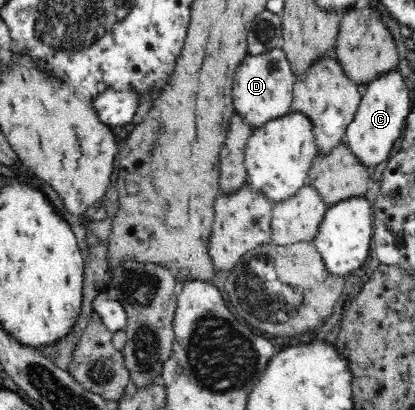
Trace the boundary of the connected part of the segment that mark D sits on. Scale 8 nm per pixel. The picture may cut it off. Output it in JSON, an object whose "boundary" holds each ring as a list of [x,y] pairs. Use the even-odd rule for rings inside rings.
{"boundary":[[[281,48],[256,55],[248,54],[240,63],[232,86],[233,107],[253,129],[291,111],[293,85],[297,76]]]}

